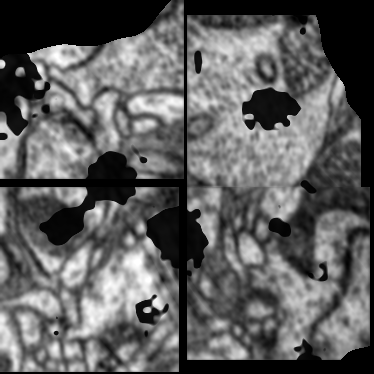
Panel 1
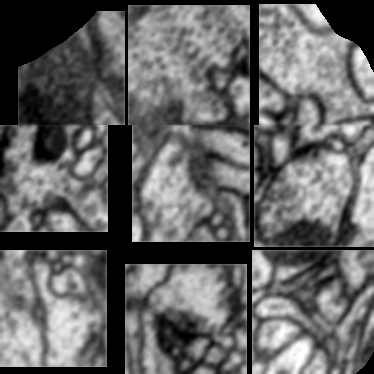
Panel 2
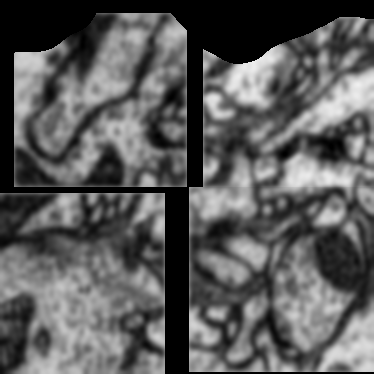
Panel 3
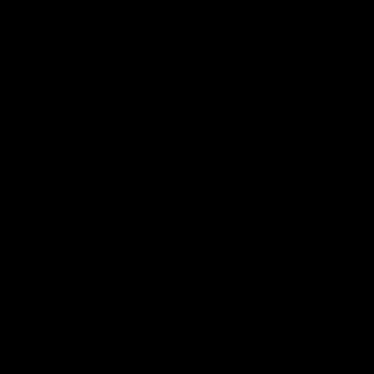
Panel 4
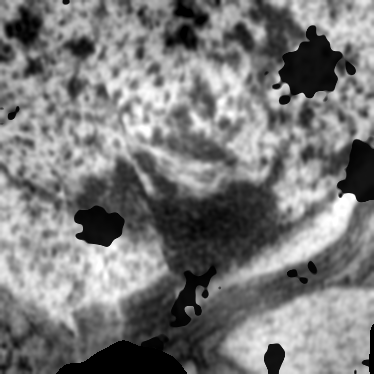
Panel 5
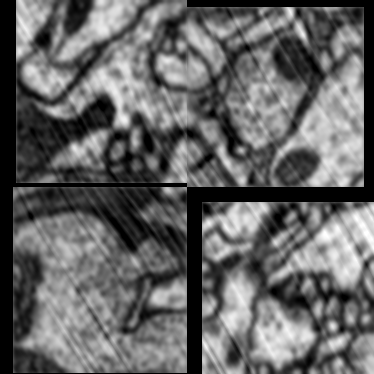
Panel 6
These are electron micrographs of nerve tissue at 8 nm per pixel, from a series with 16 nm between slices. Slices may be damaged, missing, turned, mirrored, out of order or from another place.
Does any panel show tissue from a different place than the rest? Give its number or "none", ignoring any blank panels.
5

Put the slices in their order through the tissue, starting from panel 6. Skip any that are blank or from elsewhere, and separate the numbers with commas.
6, 2, 3, 1

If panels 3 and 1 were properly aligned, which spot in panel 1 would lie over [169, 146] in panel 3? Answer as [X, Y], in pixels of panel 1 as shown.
[249, 293]

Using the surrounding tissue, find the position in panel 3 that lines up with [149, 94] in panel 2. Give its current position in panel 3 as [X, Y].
[99, 261]

